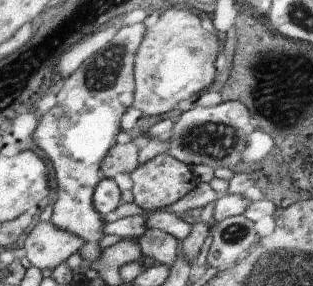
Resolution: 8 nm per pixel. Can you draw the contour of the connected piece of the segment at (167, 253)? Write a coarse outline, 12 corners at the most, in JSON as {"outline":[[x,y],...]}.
{"outline":[[158,229],[138,239],[141,252],[170,267],[180,253],[179,240]]}

